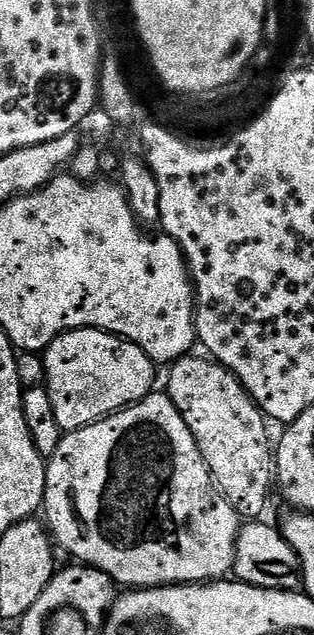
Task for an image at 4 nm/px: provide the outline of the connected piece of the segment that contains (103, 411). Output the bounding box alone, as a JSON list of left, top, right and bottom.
[42,329,157,433]

